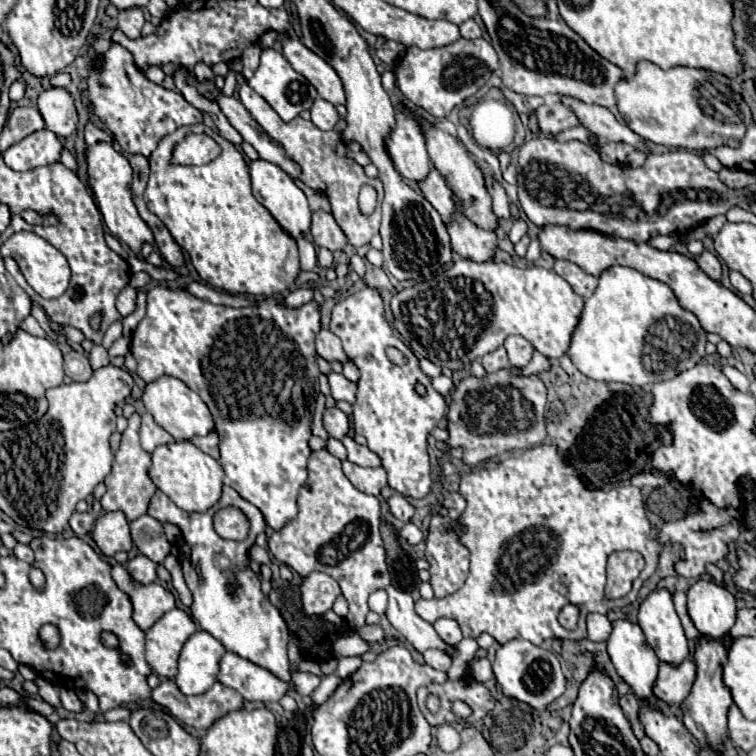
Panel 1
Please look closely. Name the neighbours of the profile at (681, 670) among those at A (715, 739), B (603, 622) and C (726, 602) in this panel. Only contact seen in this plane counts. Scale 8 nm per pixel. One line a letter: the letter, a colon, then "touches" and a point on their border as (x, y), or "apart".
A: touches (690, 688)
B: apart
C: apart

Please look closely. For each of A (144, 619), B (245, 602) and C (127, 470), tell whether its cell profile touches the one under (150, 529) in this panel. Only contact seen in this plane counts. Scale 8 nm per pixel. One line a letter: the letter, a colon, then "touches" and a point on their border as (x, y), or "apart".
A: apart
B: touches (154, 517)
C: touches (138, 517)

